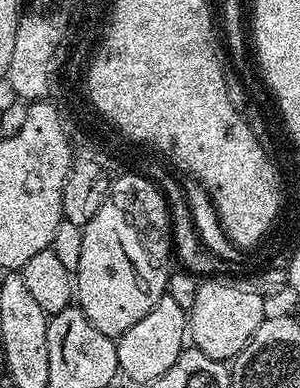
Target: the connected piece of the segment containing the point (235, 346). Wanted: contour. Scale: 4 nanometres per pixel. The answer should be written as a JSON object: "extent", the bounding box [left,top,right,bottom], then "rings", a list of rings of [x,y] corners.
{"extent":[188,277,268,361],"rings":[[[210,277],[199,282],[196,289],[196,302],[188,312],[188,339],[200,353],[213,359],[232,361],[242,352],[244,345],[248,345],[252,333],[260,329],[263,319],[267,318],[268,310],[266,311],[267,300],[263,296],[257,295],[255,291],[249,291],[245,285],[238,284],[237,287],[234,283],[226,282],[230,281],[223,281],[218,277]]]}

